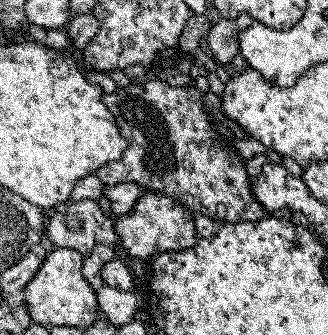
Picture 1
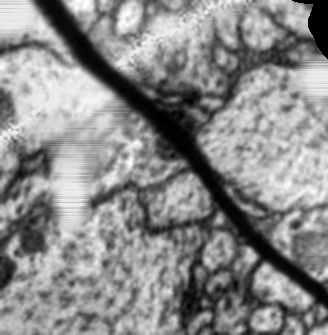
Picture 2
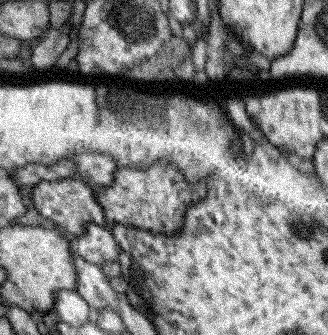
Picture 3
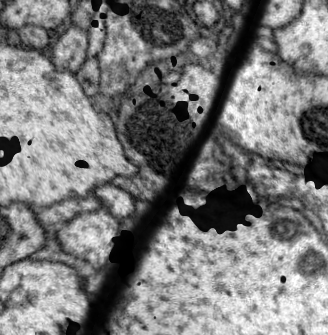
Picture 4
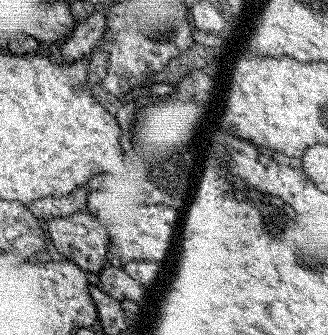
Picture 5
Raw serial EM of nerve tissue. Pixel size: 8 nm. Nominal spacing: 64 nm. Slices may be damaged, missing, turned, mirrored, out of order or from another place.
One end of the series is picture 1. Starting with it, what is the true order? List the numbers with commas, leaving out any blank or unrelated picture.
1, 2, 5, 3, 4

